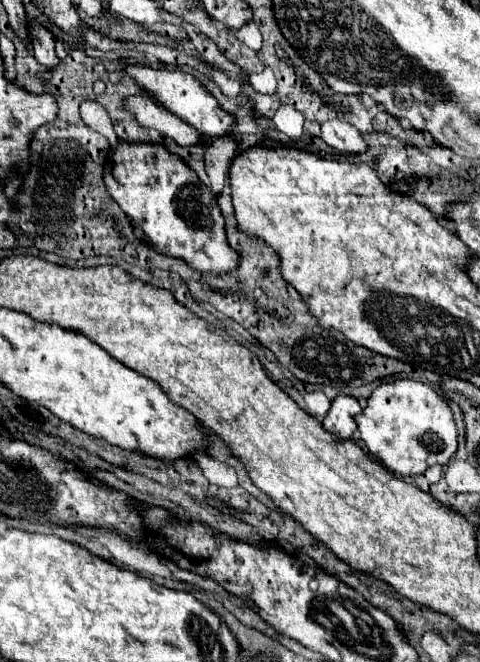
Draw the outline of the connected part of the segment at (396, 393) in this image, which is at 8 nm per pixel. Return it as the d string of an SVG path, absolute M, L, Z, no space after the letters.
M396 380L380 384L368 398L368 406L356 416L360 438L368 452L398 476L424 474L430 466L446 466L458 446L458 428L446 400L428 384Z

